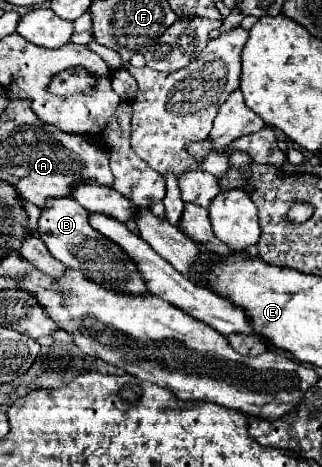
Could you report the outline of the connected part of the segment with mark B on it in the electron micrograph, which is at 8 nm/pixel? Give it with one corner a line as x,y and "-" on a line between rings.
70,196
48,198
46,206
42,208
40,220
38,220
38,234
42,242
46,244
48,252
56,260
60,260
66,268
78,268
90,280
106,288
112,288
124,294
146,294
148,288
140,280
132,260
128,260
128,256
124,256
124,252
120,252
120,248
116,248
116,244
112,244
106,236
100,236
100,232
96,232
88,224
88,216
90,212
80,208
80,204
76,204
76,200
72,200

